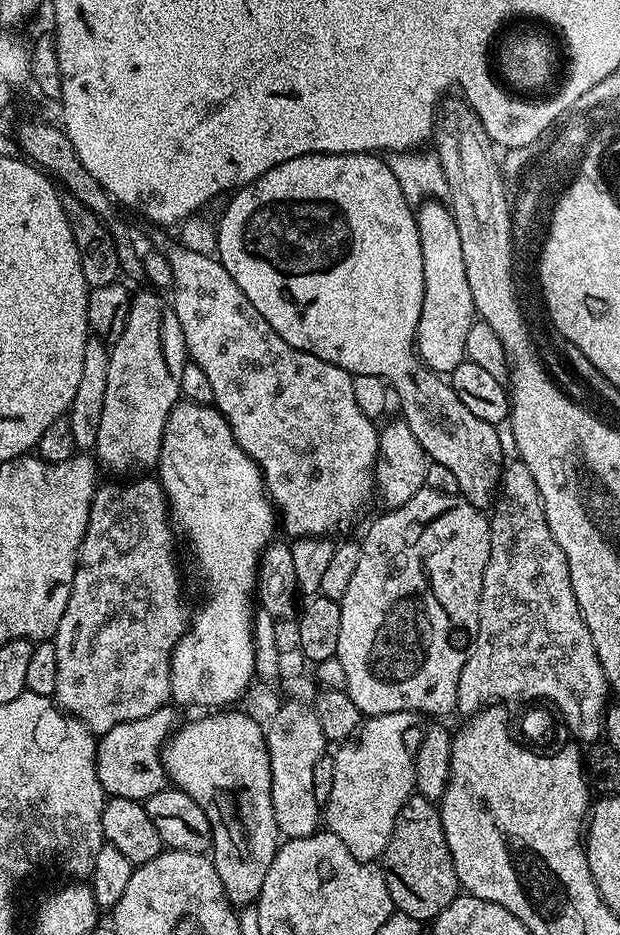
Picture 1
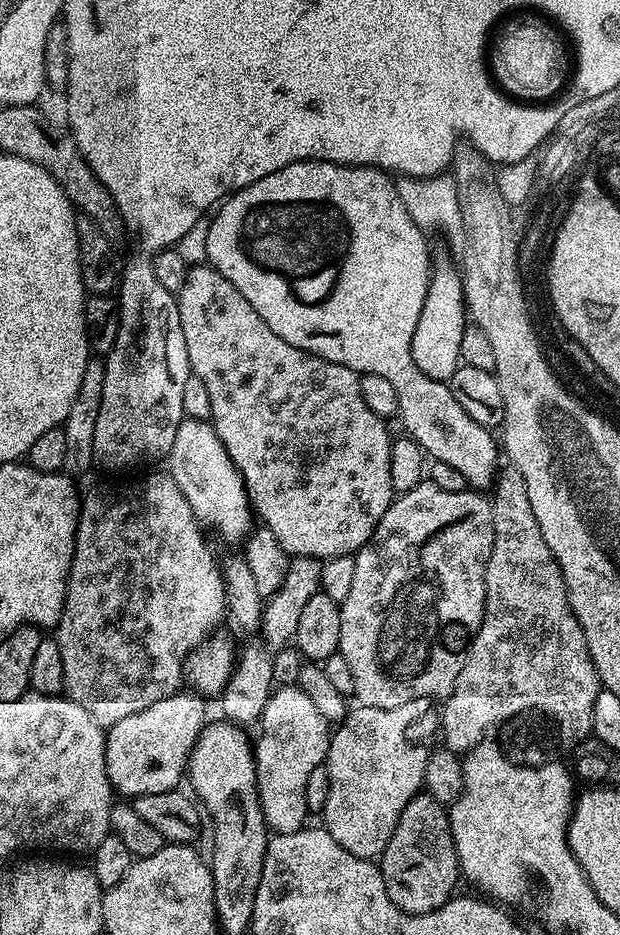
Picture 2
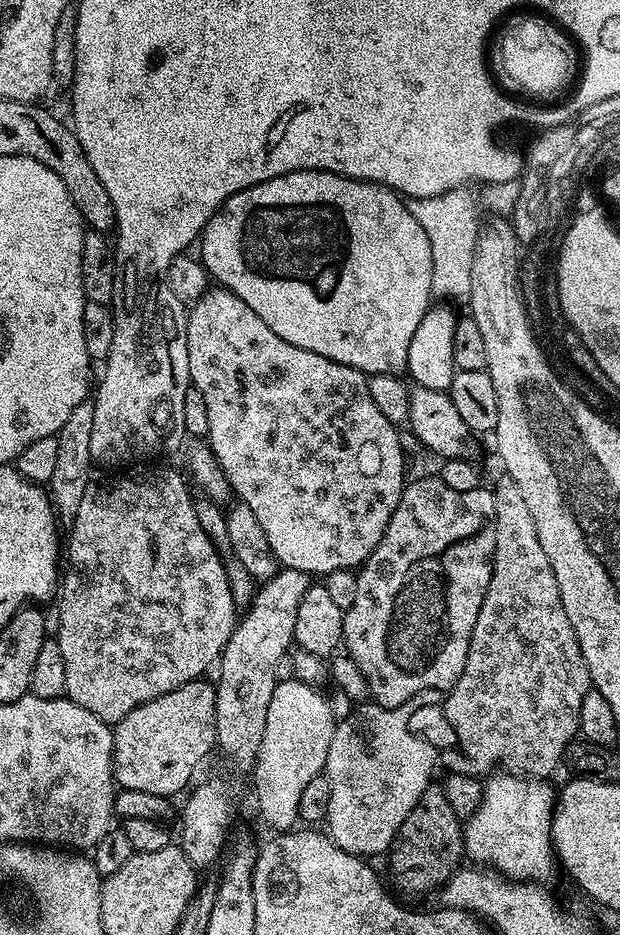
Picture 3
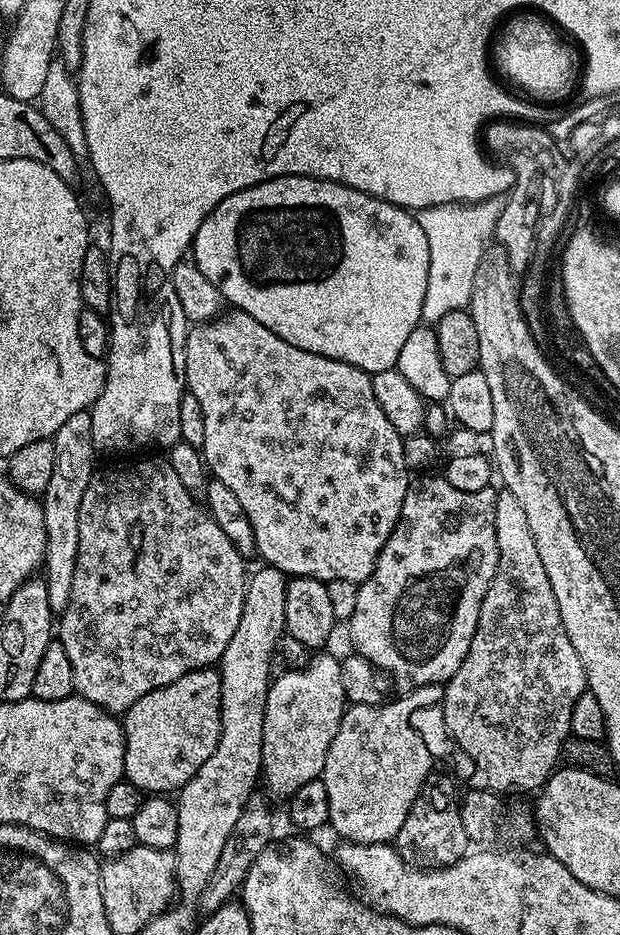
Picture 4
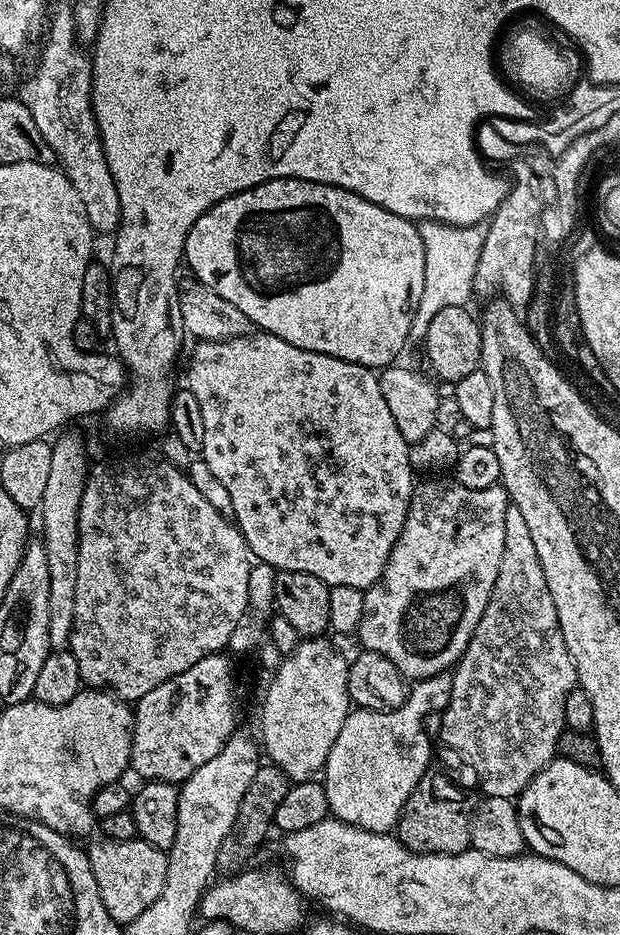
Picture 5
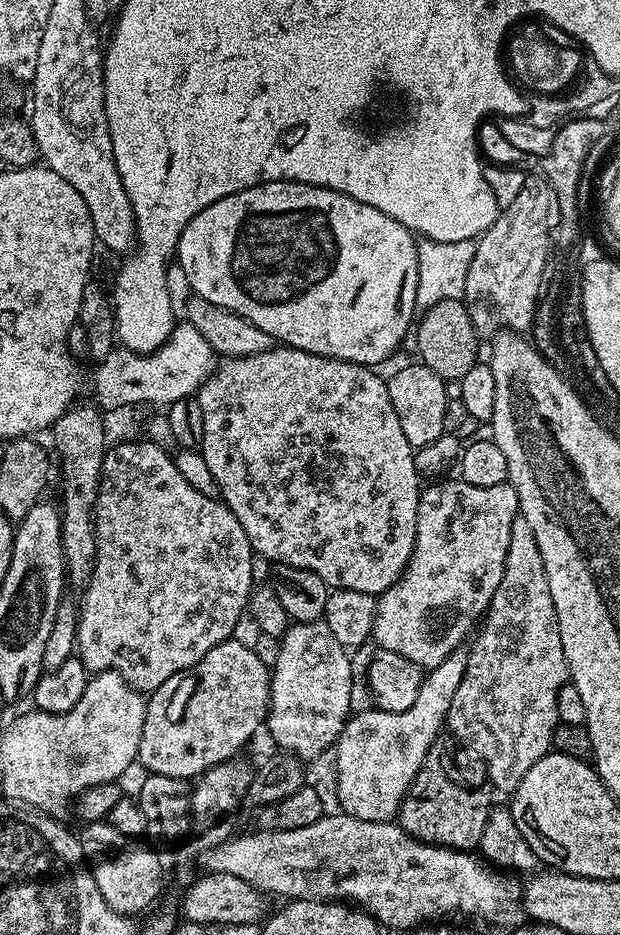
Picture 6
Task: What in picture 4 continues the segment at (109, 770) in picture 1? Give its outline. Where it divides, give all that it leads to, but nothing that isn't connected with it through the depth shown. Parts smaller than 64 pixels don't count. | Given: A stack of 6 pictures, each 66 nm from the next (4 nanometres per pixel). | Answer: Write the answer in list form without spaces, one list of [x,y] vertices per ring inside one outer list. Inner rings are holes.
[[[215,667],[182,674],[178,682],[142,694],[123,713],[124,779],[145,794],[176,794],[214,754],[220,737],[220,673]]]

